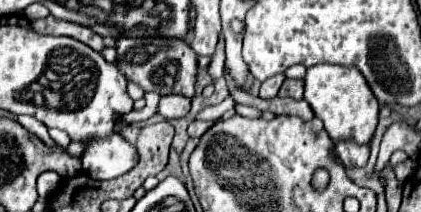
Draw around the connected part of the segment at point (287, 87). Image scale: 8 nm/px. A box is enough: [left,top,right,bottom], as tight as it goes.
[278,80,304,100]

